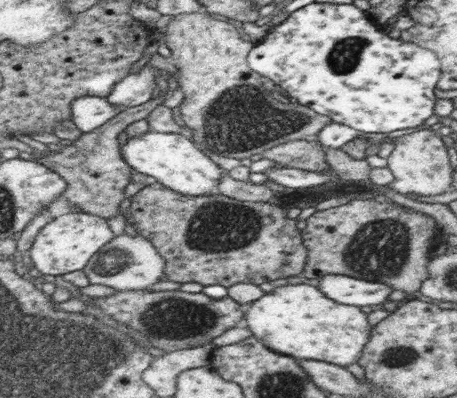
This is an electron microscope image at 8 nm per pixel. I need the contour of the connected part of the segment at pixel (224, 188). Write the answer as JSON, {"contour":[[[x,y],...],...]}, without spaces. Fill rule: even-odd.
{"contour":[[[227,173],[220,176],[220,184],[216,187],[216,194],[234,198],[235,200],[245,200],[245,202],[267,202],[273,198],[275,192],[267,186],[261,184],[252,184],[248,180],[237,180]]]}

